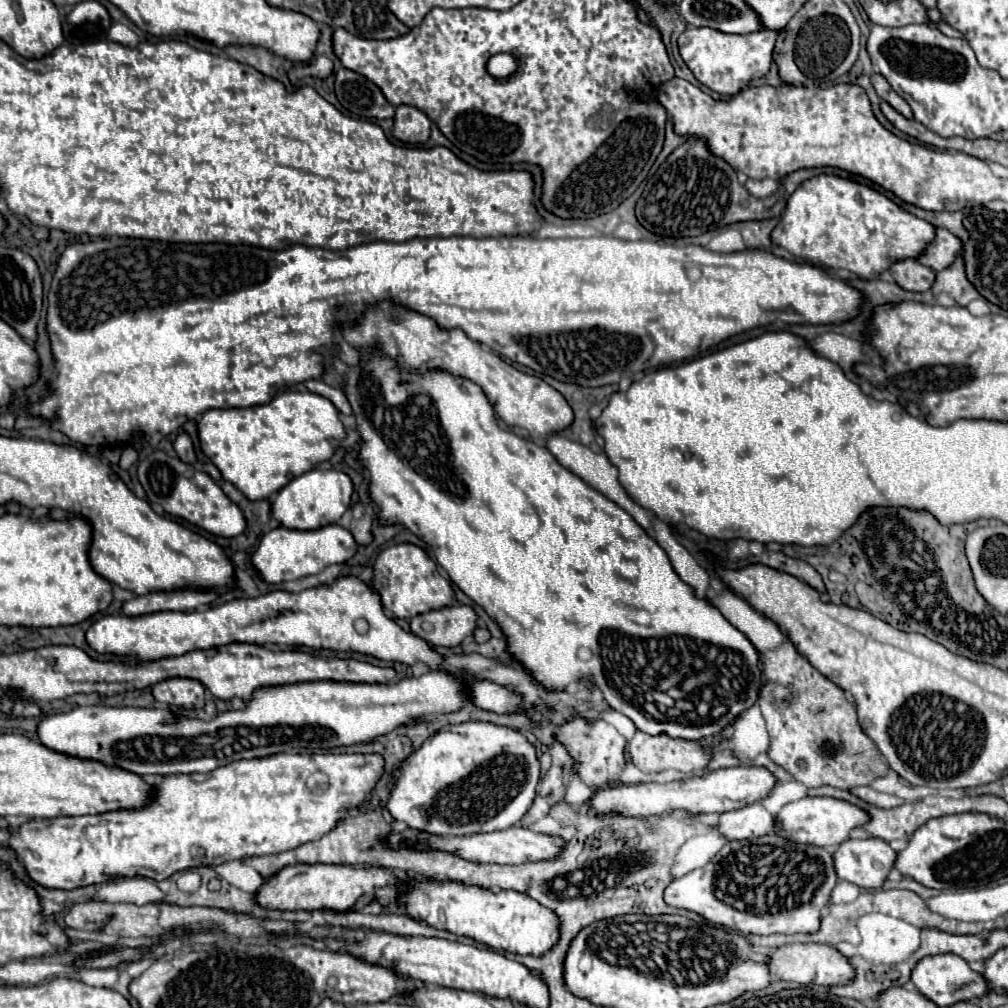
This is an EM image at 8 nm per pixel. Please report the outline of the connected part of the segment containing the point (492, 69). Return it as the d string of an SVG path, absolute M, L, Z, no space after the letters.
M495 54L487 60L487 72L493 78L507 78L515 72L515 68L517 68L517 62L511 54Z

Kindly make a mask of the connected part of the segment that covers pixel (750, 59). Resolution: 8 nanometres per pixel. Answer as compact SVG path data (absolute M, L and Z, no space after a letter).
M687 26L687 30L679 36L679 54L703 86L723 96L735 96L737 92L747 88L751 80L757 80L769 72L775 38L777 32L773 30L759 30L741 36L723 34L713 28Z

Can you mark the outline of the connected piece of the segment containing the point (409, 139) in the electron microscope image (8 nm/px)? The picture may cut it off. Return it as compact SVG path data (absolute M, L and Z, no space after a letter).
M397 106L393 136L403 144L425 144L431 136L431 120L413 106Z

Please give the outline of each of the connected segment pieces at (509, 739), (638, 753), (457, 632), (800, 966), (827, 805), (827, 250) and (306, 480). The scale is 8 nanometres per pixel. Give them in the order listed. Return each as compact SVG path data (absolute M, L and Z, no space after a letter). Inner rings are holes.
M491 722L451 725L450 731L441 730L429 736L421 748L413 750L401 766L393 770L393 790L387 800L389 814L409 828L437 836L471 836L475 832L495 832L513 826L529 810L539 784L539 760L533 744L523 734Z
M635 732L635 736L627 742L627 752L631 756L631 762L643 772L643 774L653 774L653 772L665 772L665 770L677 770L681 774L697 774L703 772L709 762L713 760L715 752L719 752L723 744L723 736L715 736L711 744L703 744L701 740L679 740L671 738L667 734L657 734L649 736L645 732Z
M453 604L439 610L431 610L427 614L419 614L411 618L411 632L423 640L427 640L431 646L459 646L467 636L471 636L477 628L479 616L471 606L465 604ZM431 622L433 632L423 632L421 624Z
M783 944L769 954L769 972L773 978L815 986L847 984L853 978L853 968L847 958L827 944Z
M801 798L797 802L785 804L775 816L777 830L781 836L797 844L815 844L815 846L837 846L849 838L849 832L857 826L863 826L869 816L853 804L833 800L833 798Z
M827 174L803 182L791 194L781 222L771 232L771 240L795 258L823 268L845 268L861 280L873 280L875 274L887 272L899 260L917 260L933 238L933 224L905 212L885 194Z
M309 470L297 478L293 478L287 486L283 486L277 492L277 496L271 504L271 514L285 528L315 530L325 524L337 522L343 516L343 512L349 508L351 494L353 494L353 484L347 474L335 472L335 470Z

